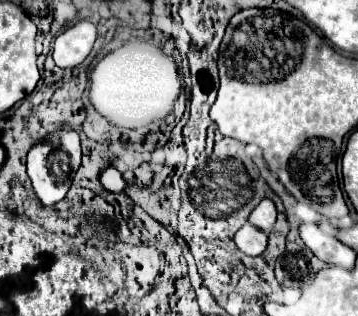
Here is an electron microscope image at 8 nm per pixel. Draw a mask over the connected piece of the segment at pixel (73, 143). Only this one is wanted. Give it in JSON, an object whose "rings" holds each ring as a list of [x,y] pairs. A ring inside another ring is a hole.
{"rings":[[[64,124],[58,130],[46,134],[46,138],[28,152],[28,160],[26,160],[28,176],[32,180],[36,196],[40,198],[40,202],[44,206],[52,206],[66,196],[66,192],[72,184],[72,178],[74,178],[76,170],[80,168],[80,158],[82,158],[80,136],[74,128],[68,128]]]}

